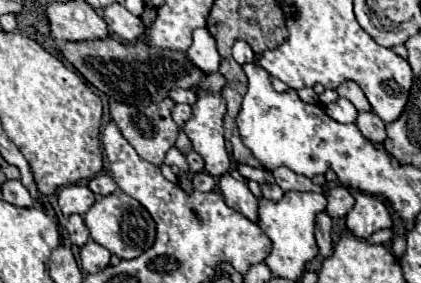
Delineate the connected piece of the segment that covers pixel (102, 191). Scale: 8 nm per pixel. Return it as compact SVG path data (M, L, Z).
M96 174L94 178L88 180L88 188L90 188L96 196L106 196L106 194L112 194L118 186L116 186L116 182L112 180L112 176L108 176L108 174Z

